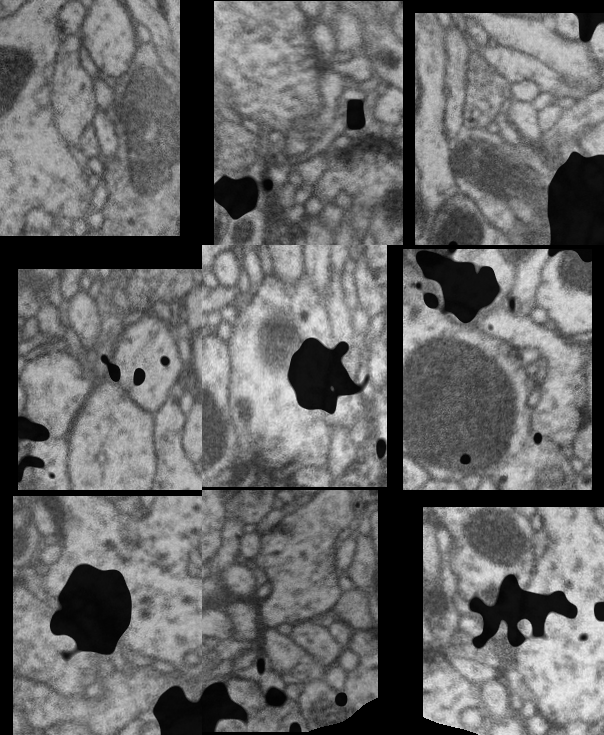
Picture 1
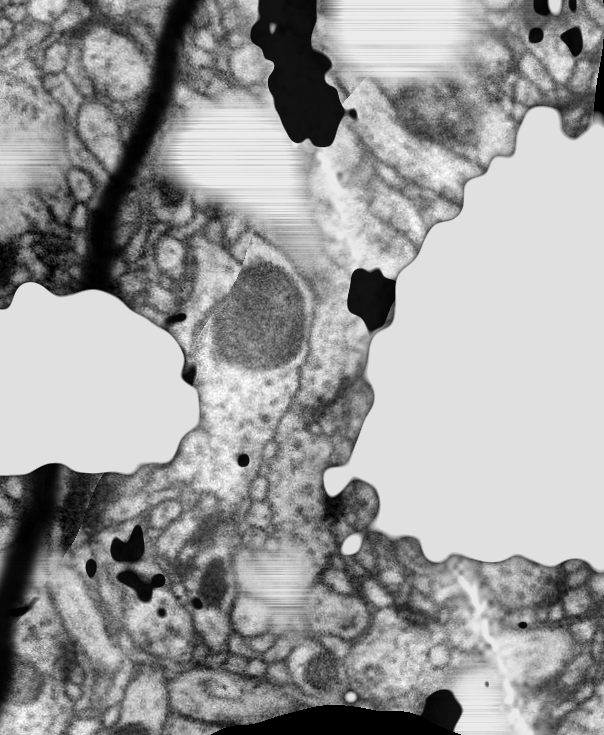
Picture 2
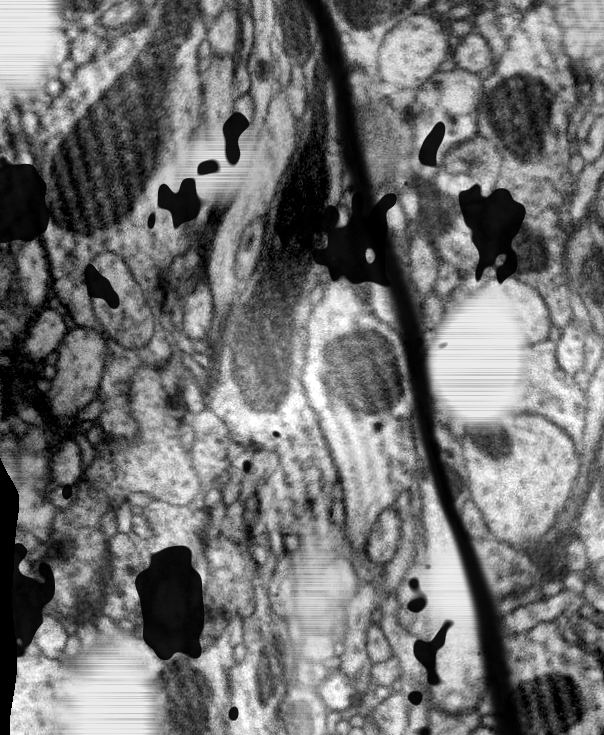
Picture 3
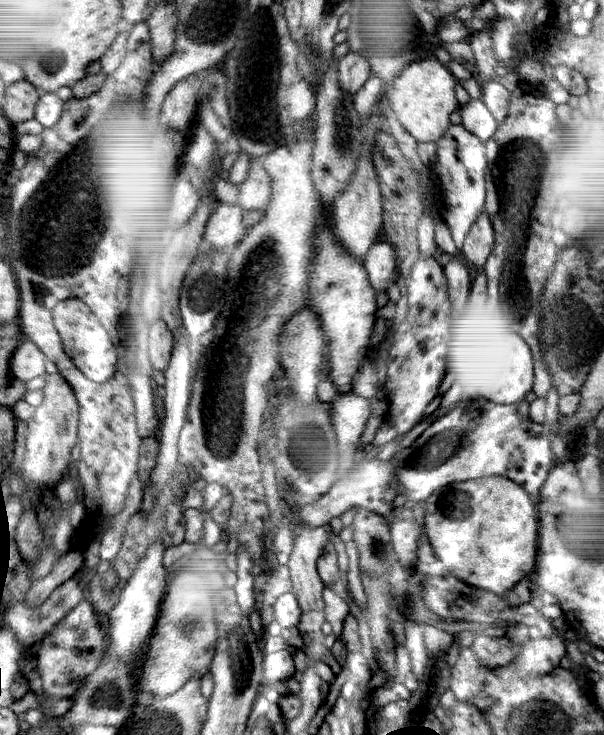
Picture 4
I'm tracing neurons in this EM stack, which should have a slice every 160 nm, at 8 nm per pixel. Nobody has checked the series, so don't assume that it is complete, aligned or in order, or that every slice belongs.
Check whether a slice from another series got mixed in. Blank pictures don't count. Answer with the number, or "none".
none

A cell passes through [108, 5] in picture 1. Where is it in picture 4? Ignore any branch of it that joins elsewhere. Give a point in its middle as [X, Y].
[419, 105]

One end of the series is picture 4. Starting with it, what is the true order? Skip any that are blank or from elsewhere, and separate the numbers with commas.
4, 3, 2, 1

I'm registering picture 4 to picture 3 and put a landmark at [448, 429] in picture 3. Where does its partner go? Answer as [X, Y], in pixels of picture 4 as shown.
[418, 488]

